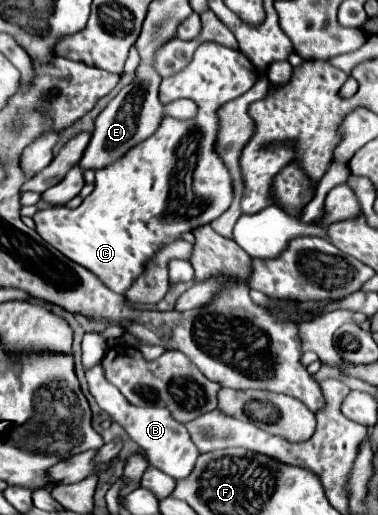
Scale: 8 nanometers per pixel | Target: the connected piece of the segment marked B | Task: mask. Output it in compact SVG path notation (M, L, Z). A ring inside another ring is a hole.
M97 362L93 368L87 370L87 382L89 382L89 390L95 396L97 404L117 422L125 428L125 432L147 452L149 464L153 468L159 468L161 472L165 472L167 476L181 480L187 478L191 474L191 468L195 468L195 460L199 458L199 450L195 448L195 444L191 442L191 436L187 432L187 428L183 424L179 424L167 408L157 408L157 406L147 406L147 408L135 408L131 406L125 396L107 382L107 378L103 378L103 366L101 362Z

